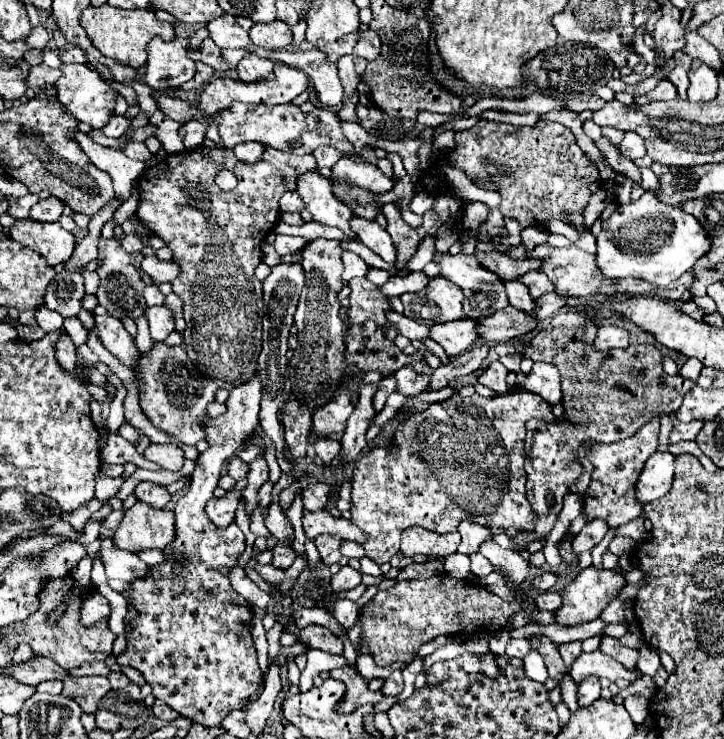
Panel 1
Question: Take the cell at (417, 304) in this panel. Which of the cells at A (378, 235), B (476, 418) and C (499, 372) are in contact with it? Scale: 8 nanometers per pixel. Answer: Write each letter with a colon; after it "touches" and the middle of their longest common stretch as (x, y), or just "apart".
A: apart
B: apart
C: apart

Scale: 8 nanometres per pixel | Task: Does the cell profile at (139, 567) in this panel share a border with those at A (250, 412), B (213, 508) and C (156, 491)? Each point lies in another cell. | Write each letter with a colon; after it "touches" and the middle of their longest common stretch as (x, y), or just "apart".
A: touches (142, 578)
B: apart
C: apart

